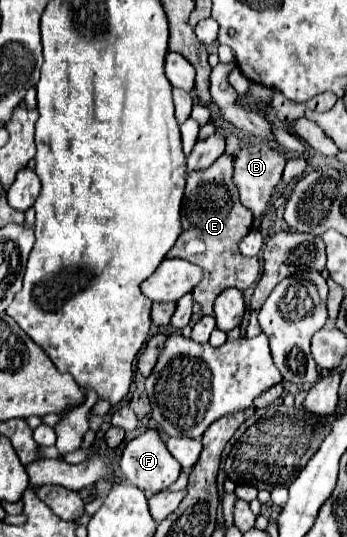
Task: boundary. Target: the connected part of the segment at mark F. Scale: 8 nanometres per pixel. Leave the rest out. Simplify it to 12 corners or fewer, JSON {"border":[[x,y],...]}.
{"border":[[156,429],[122,451],[122,477],[150,495],[178,479],[180,463]]}

